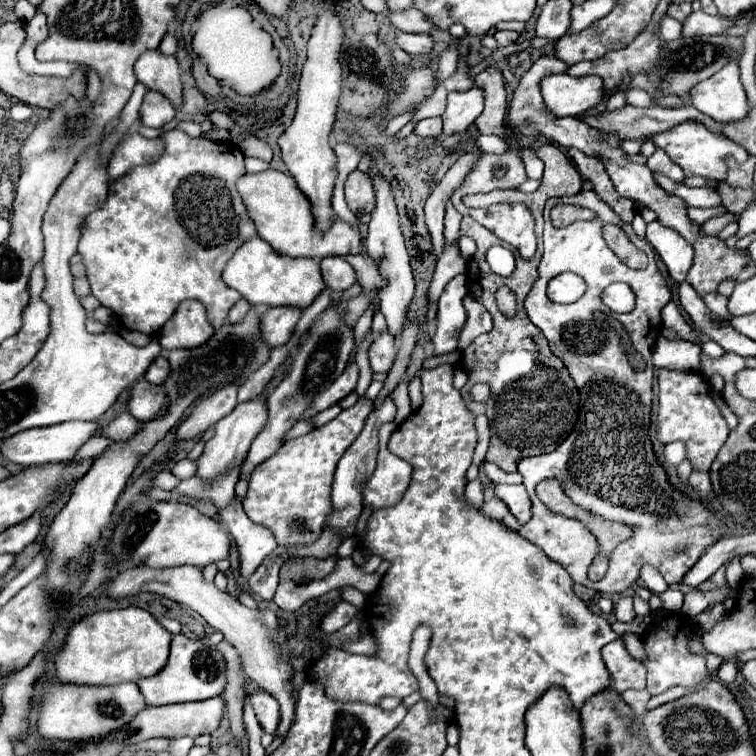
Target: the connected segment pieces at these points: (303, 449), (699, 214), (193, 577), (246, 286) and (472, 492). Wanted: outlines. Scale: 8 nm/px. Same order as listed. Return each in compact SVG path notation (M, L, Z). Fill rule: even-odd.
M363 397L351 409L343 409L333 421L325 423L311 433L283 443L277 455L271 455L253 471L247 495L243 499L243 509L247 517L259 525L269 527L279 545L295 547L313 543L325 529L327 513L331 511L331 481L333 469L352 437L363 429L367 415L373 411L373 401Z
M723 205L721 207L715 207L715 209L693 209L693 207L689 207L689 215L693 215L691 221L693 223L699 223L699 225L703 225L707 219L711 219L715 215L721 215L721 213L725 213L725 207Z
M137 565L131 567L125 573L119 573L107 589L107 595L113 599L121 599L139 591L153 591L159 593L167 599L173 599L181 605L191 607L193 611L197 611L215 631L221 631L225 641L231 643L239 657L241 657L241 671L245 671L245 675L251 679L251 683L255 683L257 687L265 689L267 693L271 693L279 705L281 705L281 723L279 723L279 731L277 735L285 735L291 727L291 719L295 713L295 697L291 697L293 691L293 669L281 661L281 653L279 649L271 643L271 635L277 627L277 617L271 609L249 609L243 603L239 603L233 595L219 591L213 581L207 581L203 577L203 571L199 567L191 567L191 565L181 565L181 567L169 567L169 569L153 569L153 567L145 567L145 565Z
M255 237L245 241L235 255L227 261L223 269L223 281L239 291L251 305L267 305L267 307L279 307L279 305L295 305L295 307L309 307L317 293L325 289L325 283L321 279L319 261L309 257L287 257L279 255L271 249L269 243Z
M479 479L467 483L465 497L467 497L467 501L469 501L471 505L475 505L475 507L481 507L481 505L483 505L483 487L481 487L481 481L479 481Z

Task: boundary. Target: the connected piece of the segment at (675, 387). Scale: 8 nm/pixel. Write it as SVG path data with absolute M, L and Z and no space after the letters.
M659 371L659 413L657 413L657 433L663 445L671 441L685 441L687 459L693 463L693 469L709 469L725 439L717 441L707 437L713 433L713 427L723 427L723 435L729 433L729 427L719 413L717 405L709 395L709 383L699 373L679 373L679 371Z

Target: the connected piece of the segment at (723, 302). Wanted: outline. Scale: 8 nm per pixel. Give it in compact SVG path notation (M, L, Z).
M709 293L707 297L703 297L703 301L707 303L707 307L717 315L717 317L727 317L727 319L731 319L733 315L729 315L729 311L727 311L727 297L723 297L723 295L719 295L719 293Z

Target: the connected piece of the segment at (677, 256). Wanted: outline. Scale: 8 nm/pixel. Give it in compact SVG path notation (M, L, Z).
M651 221L647 225L647 241L661 255L669 275L677 283L685 281L685 275L693 263L693 247L677 231L661 225L659 221Z

